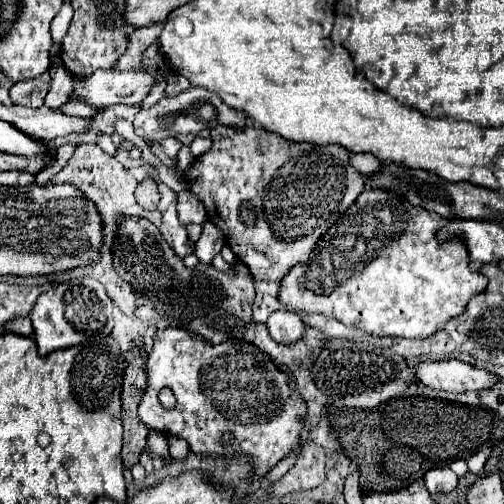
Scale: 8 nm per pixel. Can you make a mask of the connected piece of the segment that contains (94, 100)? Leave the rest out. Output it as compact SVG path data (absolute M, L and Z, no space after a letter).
M95 70L89 78L73 78L71 100L79 100L93 108L107 108L111 104L137 106L149 94L155 76L157 72L145 74L143 70Z

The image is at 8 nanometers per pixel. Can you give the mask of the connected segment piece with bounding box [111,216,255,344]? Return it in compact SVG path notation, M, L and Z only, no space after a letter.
M119 216L119 230L111 252L117 274L127 284L135 286L139 294L147 296L157 314L167 318L171 326L197 334L209 344L239 340L251 328L251 306L255 300L255 290L253 276L245 264L235 262L237 274L221 274L213 266L201 264L187 268L167 244L161 230L147 218L139 216Z

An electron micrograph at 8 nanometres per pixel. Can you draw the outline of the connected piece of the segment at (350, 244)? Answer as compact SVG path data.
M365 190L323 234L309 262L297 264L281 280L279 302L305 314L337 318L345 326L365 330L373 336L429 338L433 332L441 330L453 314L461 314L465 302L475 294L481 294L487 286L487 278L471 268L465 246L457 246L457 242L439 244L435 240L435 234L443 224L445 218L409 206L409 202L393 198L393 194L385 194L383 190Z

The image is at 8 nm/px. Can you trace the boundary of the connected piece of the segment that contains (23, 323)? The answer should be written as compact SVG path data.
M19 316L19 318L11 320L11 322L5 326L5 330L7 330L7 332L17 332L17 334L21 334L21 336L31 336L31 334L33 334L29 316Z

